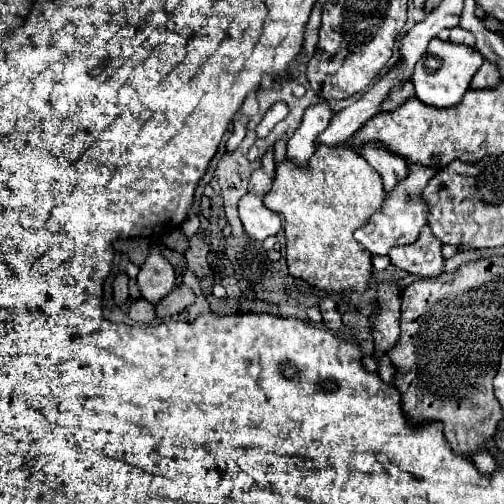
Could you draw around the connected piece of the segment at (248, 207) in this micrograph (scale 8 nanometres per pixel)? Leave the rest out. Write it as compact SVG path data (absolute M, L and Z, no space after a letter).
M248 192L244 198L240 198L238 202L238 210L240 210L240 220L244 230L254 238L254 240L264 240L268 236L278 234L282 220L276 212L268 210L262 202L260 196Z

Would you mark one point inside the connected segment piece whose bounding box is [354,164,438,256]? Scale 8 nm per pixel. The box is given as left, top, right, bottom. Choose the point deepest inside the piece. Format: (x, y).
(400, 220)

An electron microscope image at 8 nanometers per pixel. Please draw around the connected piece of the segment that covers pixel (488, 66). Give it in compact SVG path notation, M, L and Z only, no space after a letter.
M484 60L484 64L476 72L476 76L472 78L470 88L492 88L498 82L500 82L500 72L496 70L496 66L492 66L492 62Z

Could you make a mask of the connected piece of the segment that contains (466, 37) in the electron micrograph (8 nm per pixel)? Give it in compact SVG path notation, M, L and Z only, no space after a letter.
M458 26L450 30L450 40L452 42L458 42L458 44L466 44L466 46L474 46L476 44L476 38L472 38L472 32L462 30Z

